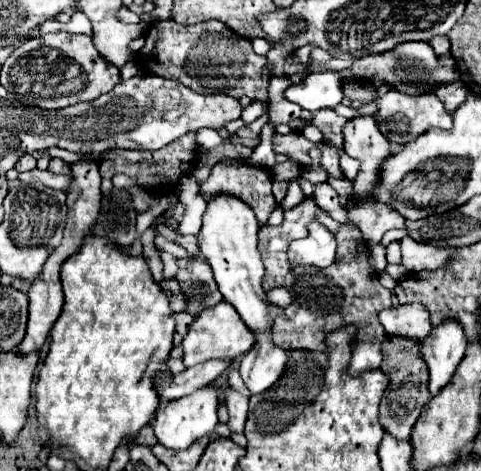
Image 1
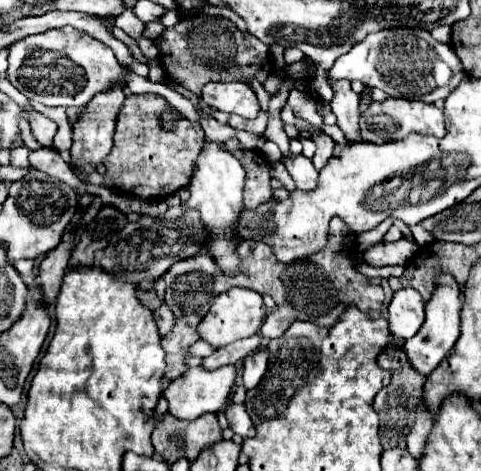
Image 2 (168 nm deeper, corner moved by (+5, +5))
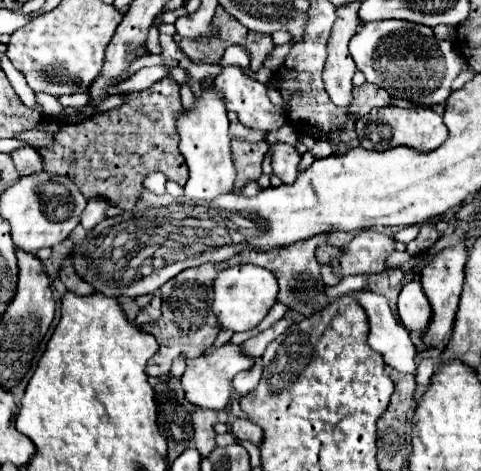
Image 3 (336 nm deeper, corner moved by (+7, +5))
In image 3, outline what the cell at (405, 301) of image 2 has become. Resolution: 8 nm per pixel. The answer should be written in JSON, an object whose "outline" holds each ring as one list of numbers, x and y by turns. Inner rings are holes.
{"outline":[[418,280,408,282,398,298,398,314,410,334,422,334,432,318,432,306]]}

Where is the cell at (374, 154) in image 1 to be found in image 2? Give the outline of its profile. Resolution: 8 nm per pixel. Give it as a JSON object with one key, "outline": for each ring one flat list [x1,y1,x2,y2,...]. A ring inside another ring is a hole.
{"outline":[[334,82,332,90,334,90,334,98,332,98,330,106,332,106,332,112,338,120,336,122,338,128,344,132,348,144,360,144,362,142,360,126,358,126,360,96,352,92,350,82]]}

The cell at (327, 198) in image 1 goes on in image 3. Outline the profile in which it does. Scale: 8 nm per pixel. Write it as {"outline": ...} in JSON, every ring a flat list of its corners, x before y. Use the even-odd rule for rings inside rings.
{"outline":[[284,142,270,144,270,158,272,158,272,170,282,182,294,182,298,176,298,162,300,154,296,148]]}

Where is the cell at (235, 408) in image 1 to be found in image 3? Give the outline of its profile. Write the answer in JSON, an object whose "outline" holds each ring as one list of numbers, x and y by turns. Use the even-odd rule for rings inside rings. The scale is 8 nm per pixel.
{"outline":[[236,418,232,422,232,434,238,438,238,440,248,440,252,442,254,446,260,446,262,442,262,428,250,420,240,420]]}

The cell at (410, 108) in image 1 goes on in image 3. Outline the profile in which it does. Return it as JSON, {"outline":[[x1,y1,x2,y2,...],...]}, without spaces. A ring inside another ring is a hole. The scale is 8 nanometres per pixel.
{"outline":[[376,108,356,122,360,146,366,150,390,150,396,146,408,146,416,152,436,150,446,138,448,130,442,122,442,114,432,108]]}

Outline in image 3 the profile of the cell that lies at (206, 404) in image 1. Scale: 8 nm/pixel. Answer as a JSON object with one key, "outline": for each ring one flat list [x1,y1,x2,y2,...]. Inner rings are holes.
{"outline":[[224,344,216,348,210,356,198,356,190,358,186,362,186,372,182,376,182,386,186,390,188,402,200,408,210,408,210,410,220,410,228,406,230,392,232,392,232,376,236,376,242,370,248,370,254,366,254,358,246,356,244,350,236,344]]}

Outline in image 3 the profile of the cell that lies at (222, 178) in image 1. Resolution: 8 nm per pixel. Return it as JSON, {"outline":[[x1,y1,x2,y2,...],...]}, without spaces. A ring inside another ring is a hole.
{"outline":[[232,140,232,162,236,166,236,180,234,180,236,194,240,194,244,184,260,178,262,160,266,152,268,152,268,142,250,144,244,140]]}

